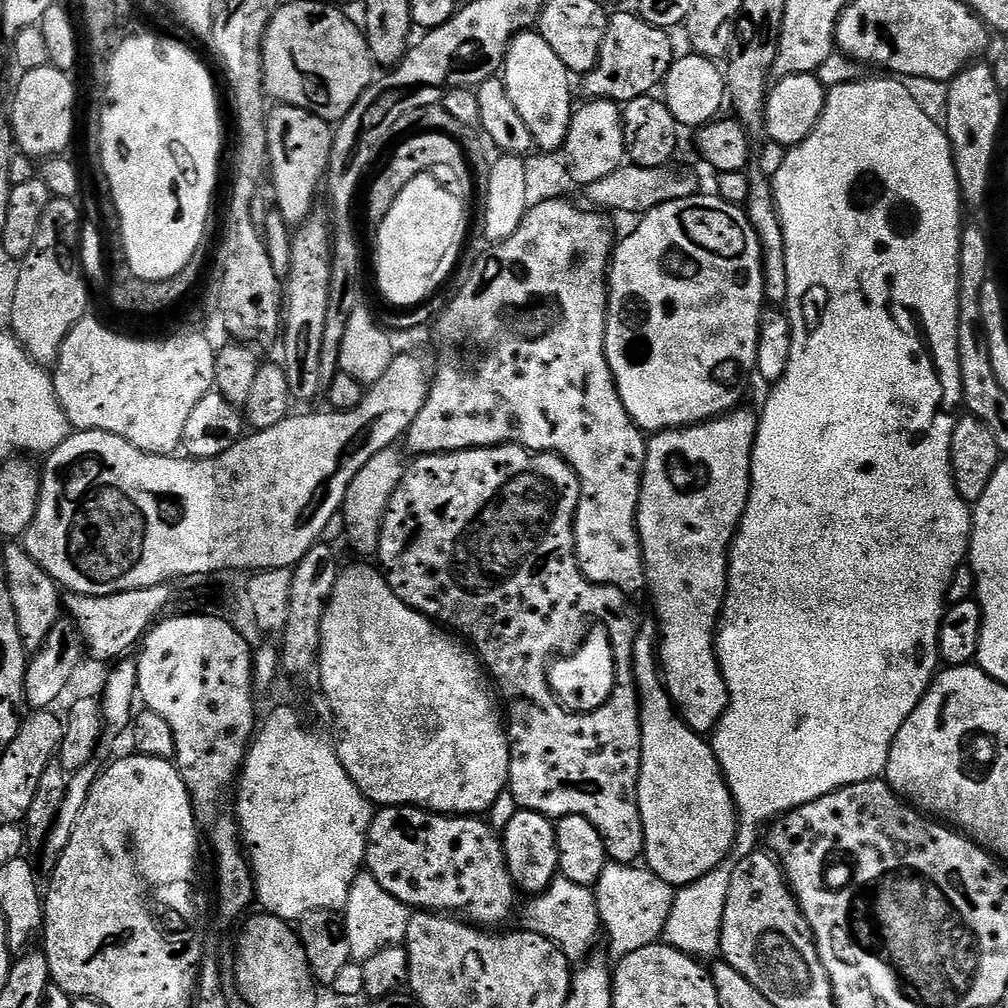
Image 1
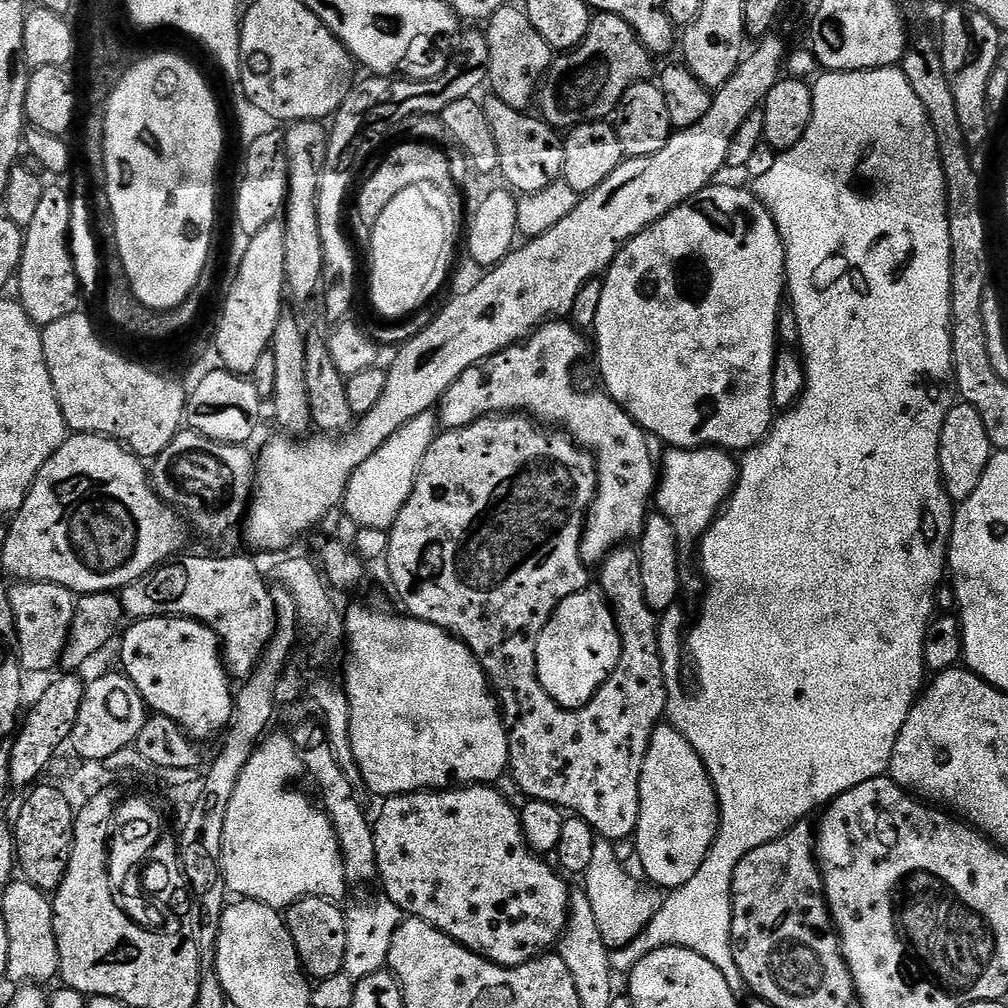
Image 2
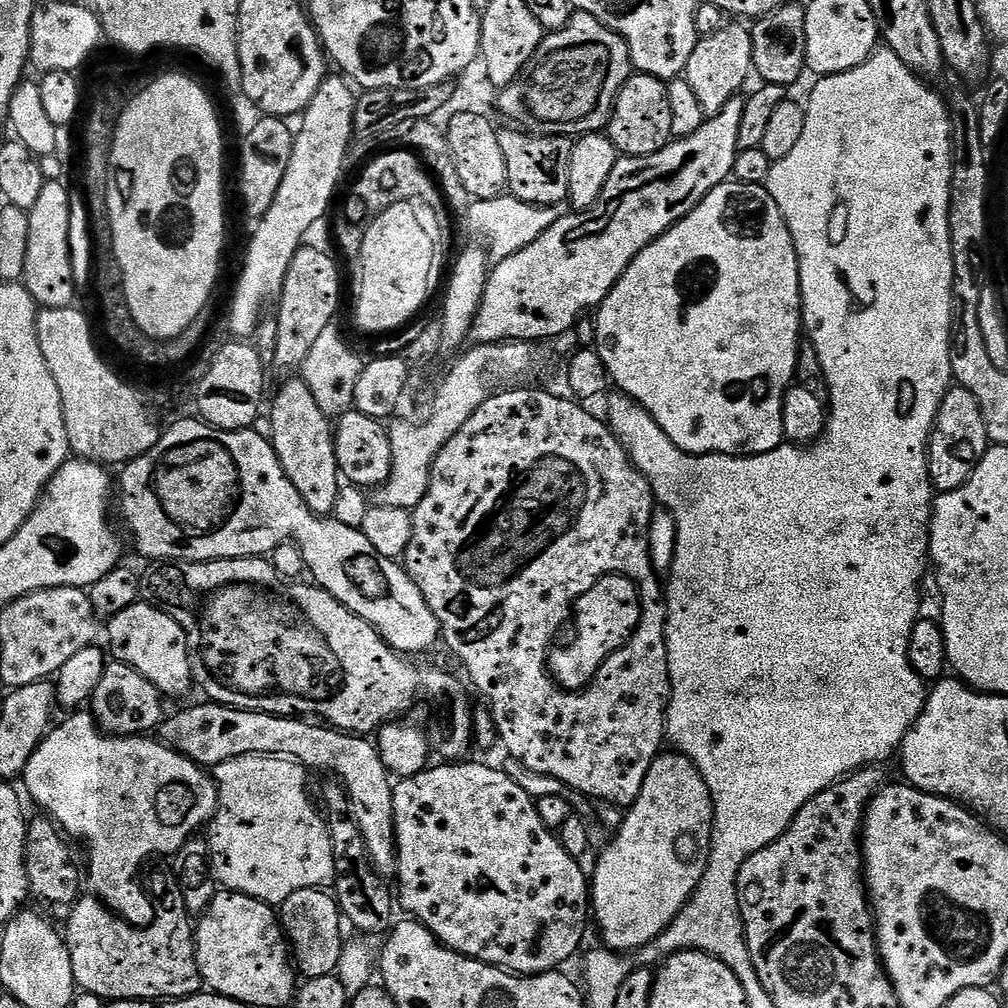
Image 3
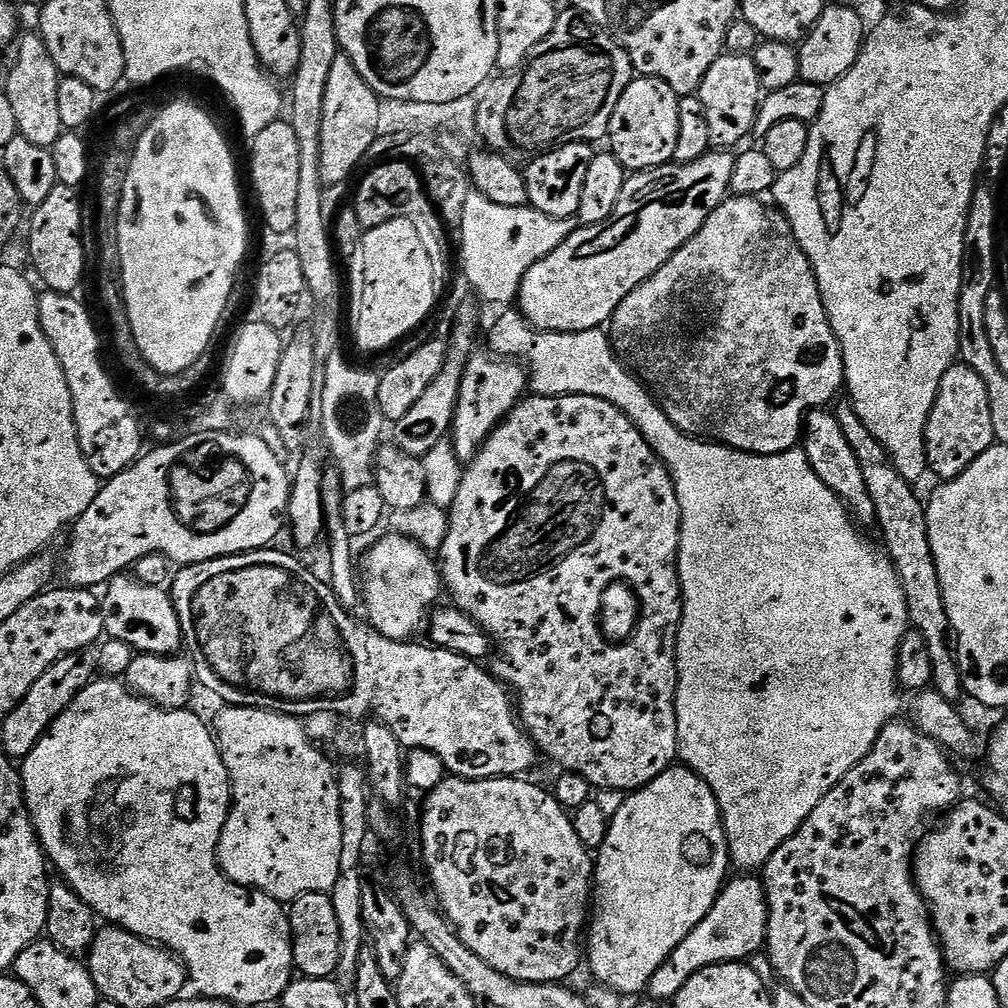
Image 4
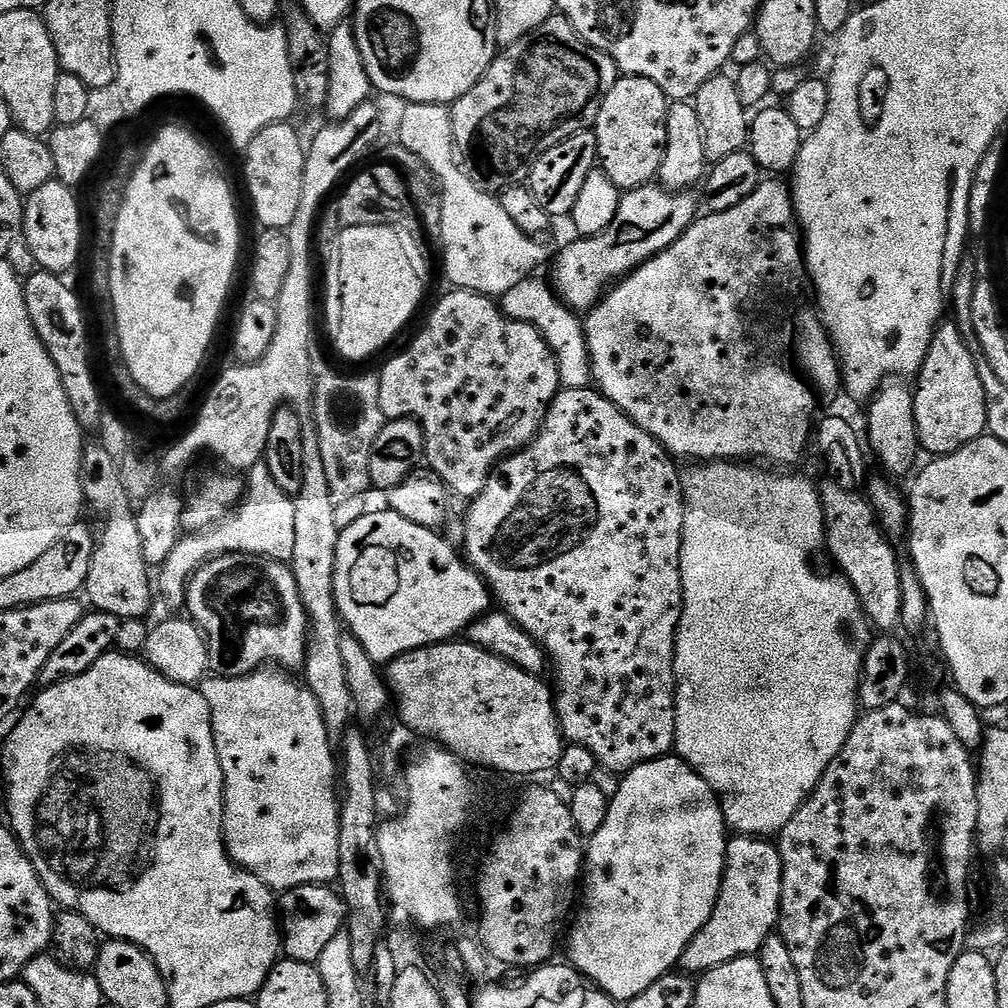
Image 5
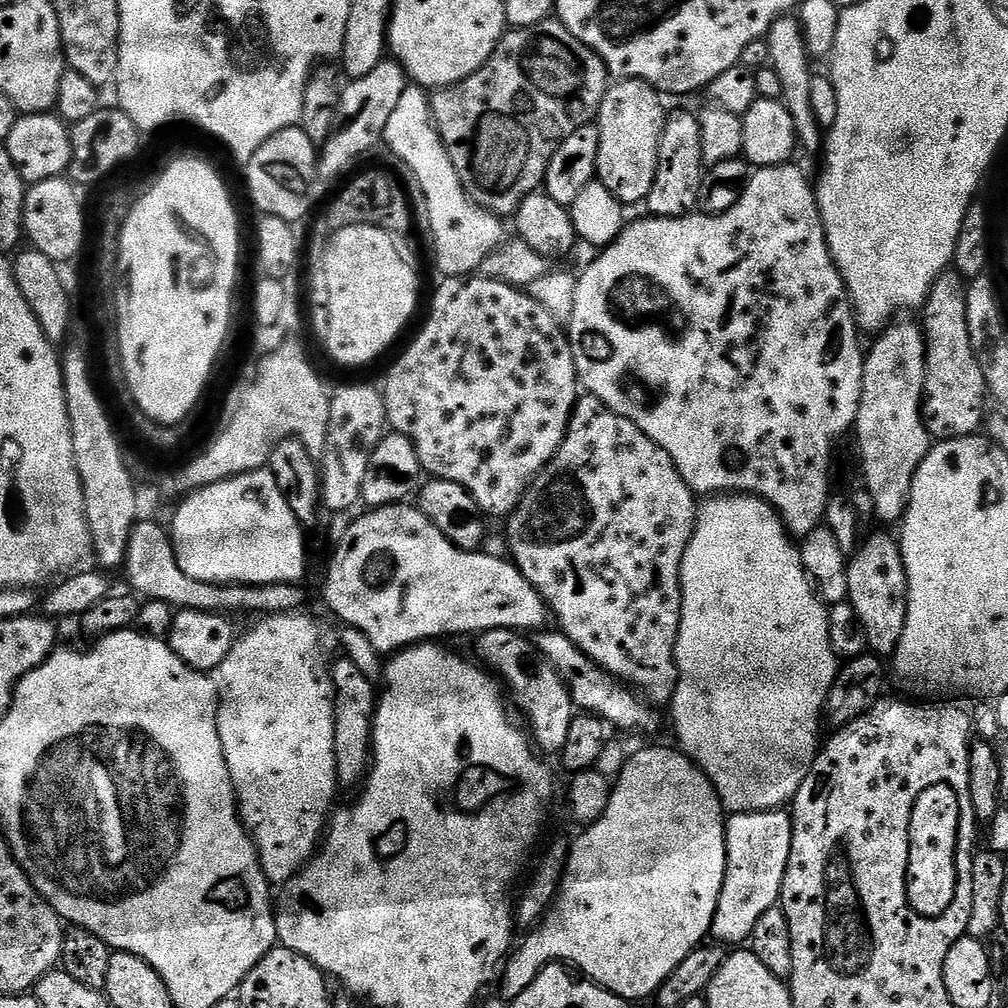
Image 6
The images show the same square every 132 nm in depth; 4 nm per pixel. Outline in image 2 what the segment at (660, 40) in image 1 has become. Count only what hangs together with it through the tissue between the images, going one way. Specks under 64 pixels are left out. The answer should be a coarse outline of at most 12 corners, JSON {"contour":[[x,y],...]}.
{"contour":[[609,12],[538,89],[557,130],[604,122],[653,57]]}

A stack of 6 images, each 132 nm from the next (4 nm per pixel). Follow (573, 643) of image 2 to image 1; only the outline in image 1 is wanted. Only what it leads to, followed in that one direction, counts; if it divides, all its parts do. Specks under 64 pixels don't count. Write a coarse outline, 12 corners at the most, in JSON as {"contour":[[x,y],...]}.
{"contour":[[593,627],[547,673],[552,695],[580,715],[616,684],[607,629]]}

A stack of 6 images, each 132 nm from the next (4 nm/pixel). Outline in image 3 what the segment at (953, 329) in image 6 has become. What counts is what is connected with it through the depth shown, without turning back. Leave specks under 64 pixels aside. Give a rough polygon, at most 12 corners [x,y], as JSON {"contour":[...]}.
{"contour":[[953,386],[928,440],[937,493],[958,490],[988,453],[982,410]]}

